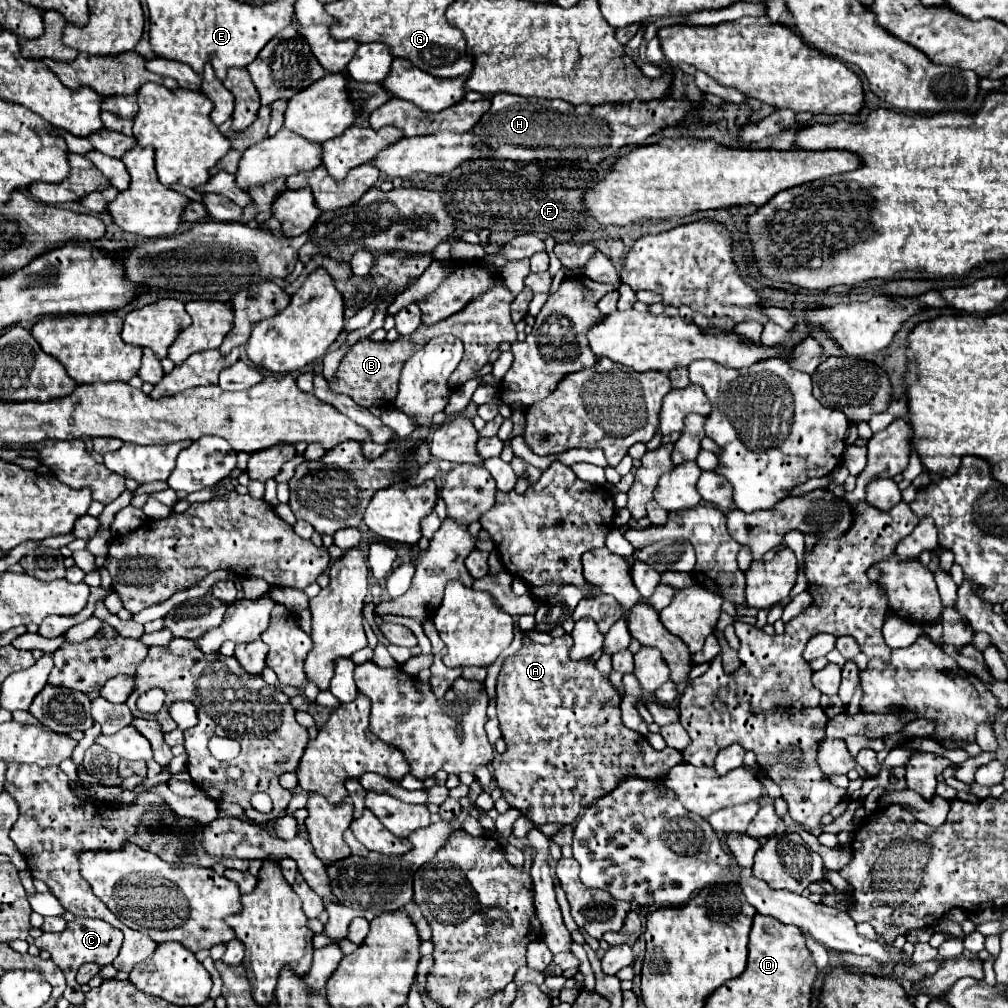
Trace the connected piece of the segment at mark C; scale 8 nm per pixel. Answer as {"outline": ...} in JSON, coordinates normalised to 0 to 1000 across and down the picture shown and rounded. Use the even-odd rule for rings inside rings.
{"outline":[[[73,910],[69,916],[65,916],[65,922],[62,926],[42,926],[42,930],[38,930],[34,934],[34,938],[40,943],[48,943],[52,953],[56,953],[56,957],[63,963],[65,967],[65,983],[67,987],[63,987],[71,997],[81,997],[83,995],[83,983],[81,979],[75,975],[75,963],[79,957],[83,955],[97,955],[97,957],[107,957],[113,953],[113,949],[117,947],[119,939],[121,939],[121,924],[111,920],[109,916],[101,914],[101,912],[91,912],[91,910]]]}

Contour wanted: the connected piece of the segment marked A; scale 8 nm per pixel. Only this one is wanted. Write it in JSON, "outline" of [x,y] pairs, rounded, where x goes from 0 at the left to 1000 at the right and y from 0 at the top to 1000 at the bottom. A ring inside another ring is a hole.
{"outline":[[[565,630],[552,632],[546,640],[520,640],[514,644],[514,648],[500,656],[500,662],[494,670],[492,703],[498,731],[504,743],[500,749],[492,749],[492,753],[488,753],[488,769],[494,783],[498,783],[498,791],[530,818],[569,816],[587,795],[603,789],[615,773],[655,773],[659,767],[663,767],[665,761],[677,757],[675,745],[665,741],[651,745],[635,727],[623,725],[623,721],[619,721],[615,713],[613,686],[591,666],[589,656],[567,656],[563,652],[565,644]]]}

